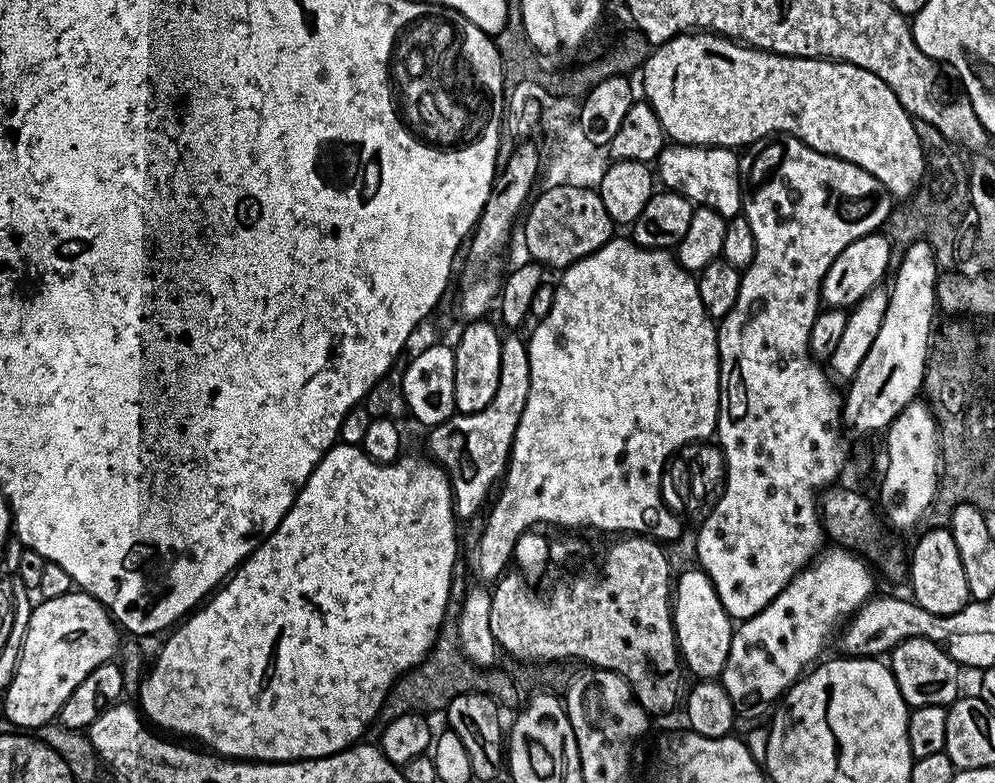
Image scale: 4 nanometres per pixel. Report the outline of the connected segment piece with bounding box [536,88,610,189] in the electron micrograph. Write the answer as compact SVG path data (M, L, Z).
M546 88L540 90L542 89L536 94L542 102L539 127L551 133L550 148L548 152L546 150L547 162L542 172L543 179L546 178L545 185L550 188L572 185L597 189L610 163L607 149L603 145L590 142L590 138L586 138L586 134L582 133L579 123L575 122L573 116L579 111L580 105L576 98L571 95L554 96Z

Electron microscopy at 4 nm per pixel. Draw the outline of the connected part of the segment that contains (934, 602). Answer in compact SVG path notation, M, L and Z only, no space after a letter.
M947 527L932 528L929 532L922 533L912 552L910 548L910 580L911 576L911 599L915 600L918 606L922 606L922 610L930 610L930 614L958 614L958 610L970 603L966 573L962 571L962 558Z

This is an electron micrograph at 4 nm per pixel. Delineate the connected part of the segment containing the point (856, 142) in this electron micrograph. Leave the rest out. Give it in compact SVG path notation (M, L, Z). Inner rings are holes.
M697 30L695 32L683 32L681 36L670 38L664 44L655 45L642 67L643 74L643 99L648 101L648 105L654 110L654 114L658 114L658 122L662 122L664 135L671 143L700 144L704 148L740 150L743 144L753 143L752 145L755 145L757 142L771 137L768 136L771 132L776 132L775 134L785 136L797 136L802 143L814 150L825 152L827 156L836 156L840 160L850 162L854 166L874 174L874 178L878 178L878 182L882 182L894 198L900 198L900 196L904 196L903 198L911 197L925 178L923 146L918 140L918 135L915 134L912 117L900 105L898 98L890 90L890 86L886 86L886 82L882 82L882 78L870 74L870 70L862 70L858 66L845 64L839 60L807 60L797 56L780 56L777 52L764 52L761 48L749 48L746 44L729 40L727 36L718 36L714 32Z

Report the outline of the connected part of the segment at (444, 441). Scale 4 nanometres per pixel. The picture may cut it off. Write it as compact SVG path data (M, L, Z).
M520 334L508 335L512 336L505 335L500 342L502 366L498 370L498 391L494 398L490 398L490 406L469 416L454 414L446 423L435 425L429 431L432 432L428 436L431 459L443 468L452 483L452 501L456 503L456 515L464 522L471 521L477 515L475 512L484 503L489 503L498 481L505 475L514 434L518 430L518 422L522 418L522 410L526 410L526 398L530 394L527 339L523 335L516 336Z

